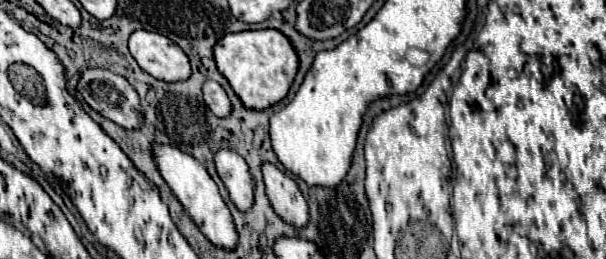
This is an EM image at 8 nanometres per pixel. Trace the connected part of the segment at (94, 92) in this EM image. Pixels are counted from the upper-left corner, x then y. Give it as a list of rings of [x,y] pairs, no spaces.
[[[86,69],[78,83],[86,103],[106,119],[124,129],[140,129],[144,113],[136,89],[122,77],[106,69]]]

